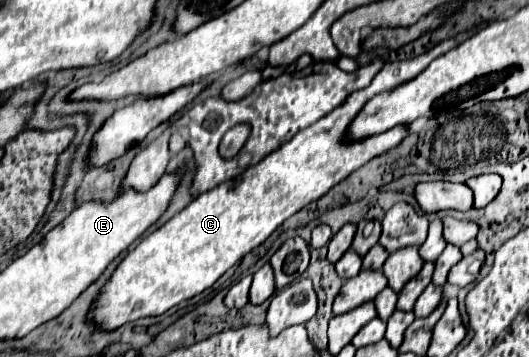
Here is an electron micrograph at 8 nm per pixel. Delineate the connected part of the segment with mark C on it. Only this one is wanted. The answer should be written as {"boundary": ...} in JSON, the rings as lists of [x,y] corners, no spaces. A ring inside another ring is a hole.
{"boundary":[[[445,39],[417,57],[387,63],[369,87],[353,91],[353,95],[349,95],[337,111],[331,111],[325,119],[319,119],[313,127],[295,135],[289,143],[285,143],[285,147],[281,147],[281,151],[273,151],[273,155],[267,155],[261,163],[249,167],[237,179],[201,193],[183,211],[129,251],[103,287],[89,319],[99,323],[103,329],[117,329],[139,317],[161,315],[173,305],[209,289],[229,267],[233,267],[249,251],[257,249],[285,219],[323,197],[333,185],[347,179],[373,157],[397,147],[409,135],[409,127],[393,127],[357,143],[349,143],[345,139],[345,131],[371,97],[383,91],[393,91],[409,79],[415,79],[435,57],[457,45],[457,39]]]}

